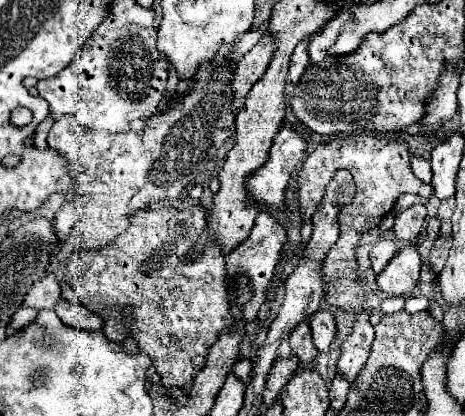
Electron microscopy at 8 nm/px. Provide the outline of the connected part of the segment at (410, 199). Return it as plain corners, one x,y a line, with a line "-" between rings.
403,194
398,198
393,212
399,214
413,204
423,204
425,206
428,202
428,198
421,198
414,194

